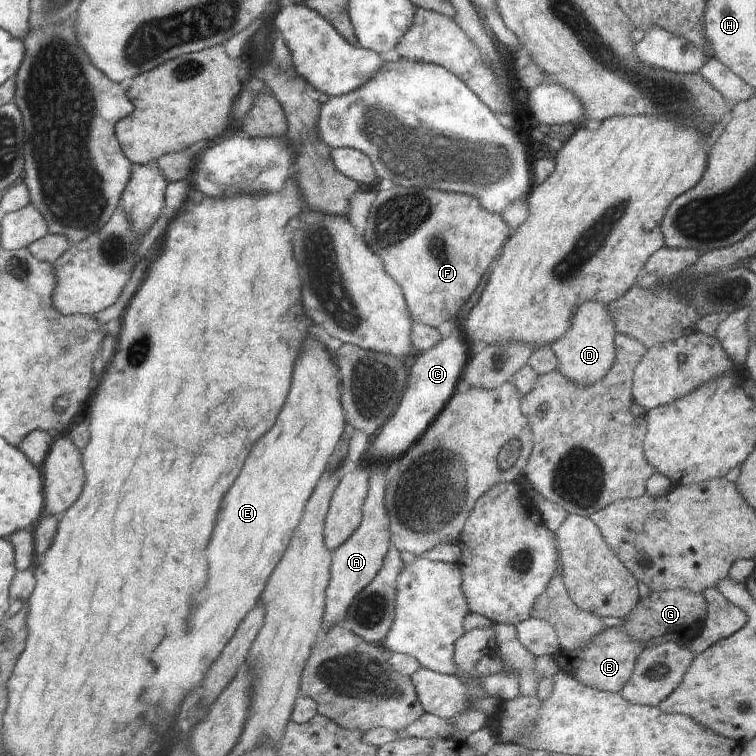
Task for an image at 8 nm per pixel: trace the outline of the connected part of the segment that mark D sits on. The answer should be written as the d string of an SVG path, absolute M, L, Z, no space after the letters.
M584 301L574 313L570 328L550 344L558 359L557 368L568 380L579 385L589 385L600 380L612 366L615 353L615 322L602 301Z

